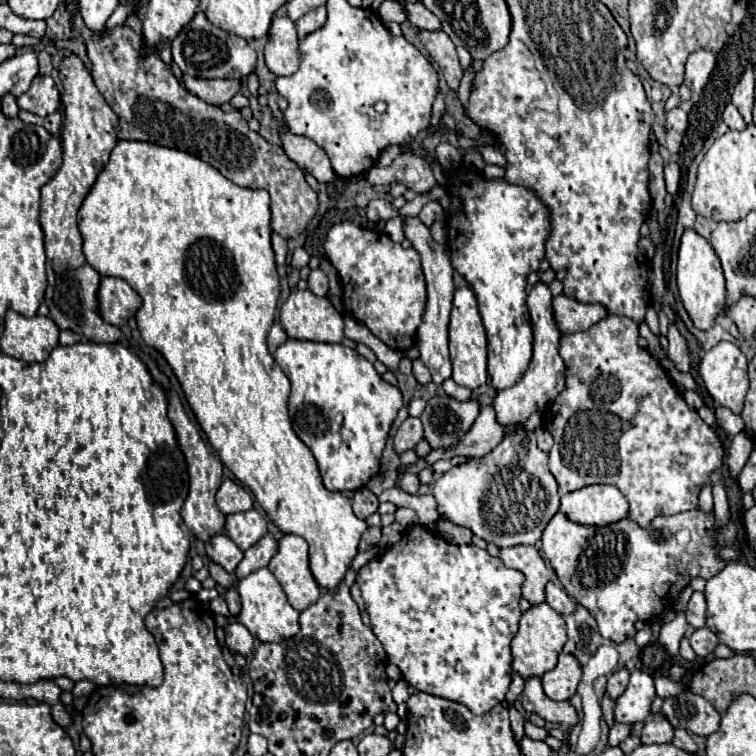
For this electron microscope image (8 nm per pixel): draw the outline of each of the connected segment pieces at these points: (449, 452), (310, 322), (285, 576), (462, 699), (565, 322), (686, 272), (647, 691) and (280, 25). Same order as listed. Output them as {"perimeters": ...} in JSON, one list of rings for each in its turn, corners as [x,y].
{"perimeters":[[[[488,405],[480,411],[472,429],[464,435],[464,439],[456,447],[430,451],[424,457],[424,461],[426,461],[426,465],[432,465],[438,459],[448,459],[448,457],[454,457],[454,455],[484,457],[488,451],[492,451],[504,439],[504,431],[506,431],[506,427],[496,421],[496,411],[492,409],[492,405]]],[[[294,289],[280,309],[280,325],[290,339],[342,343],[344,321],[326,297]]],[[[284,535],[278,539],[278,551],[274,553],[268,569],[282,585],[288,603],[296,611],[304,611],[320,597],[320,587],[308,567],[308,543],[298,535]]],[[[414,525],[408,527],[402,533],[402,539],[398,543],[394,543],[380,559],[374,559],[370,563],[366,563],[360,571],[358,571],[358,585],[362,591],[362,597],[366,601],[366,609],[370,615],[370,623],[372,623],[372,631],[378,637],[378,641],[382,643],[388,661],[396,663],[398,669],[402,671],[402,677],[406,679],[406,683],[410,683],[412,687],[416,687],[418,691],[442,697],[442,699],[450,699],[456,703],[466,705],[472,713],[482,715],[486,711],[490,711],[492,707],[496,707],[498,703],[504,701],[504,695],[510,687],[510,675],[512,675],[512,653],[510,653],[510,641],[514,639],[516,631],[518,631],[518,621],[522,617],[522,611],[518,607],[520,599],[522,599],[522,587],[524,583],[524,575],[518,569],[508,569],[500,557],[492,557],[486,549],[480,549],[478,545],[456,545],[456,543],[448,543],[446,539],[442,539],[440,535],[436,535],[434,531],[426,529],[424,525]]],[[[562,293],[554,297],[554,315],[560,331],[566,335],[574,331],[584,331],[610,313],[608,309],[604,309],[604,305],[584,305],[582,301],[572,301],[572,297]]],[[[686,229],[682,239],[680,239],[676,281],[678,281],[680,299],[682,299],[688,315],[690,315],[690,319],[694,321],[694,325],[702,331],[710,329],[714,325],[718,313],[722,311],[724,303],[726,303],[726,285],[724,285],[720,259],[716,257],[710,241],[692,229]]],[[[634,671],[630,675],[630,683],[626,691],[616,699],[614,721],[634,725],[644,721],[650,715],[650,705],[656,697],[654,681],[648,673]]],[[[274,17],[264,49],[266,65],[274,75],[292,75],[298,69],[298,35],[288,17]]]]}

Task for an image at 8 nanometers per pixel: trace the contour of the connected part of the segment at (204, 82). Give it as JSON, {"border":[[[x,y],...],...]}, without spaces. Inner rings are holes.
{"border":[[[184,75],[184,87],[194,93],[196,97],[204,99],[212,105],[228,103],[230,97],[234,97],[240,91],[240,81],[236,79],[196,79]]]}

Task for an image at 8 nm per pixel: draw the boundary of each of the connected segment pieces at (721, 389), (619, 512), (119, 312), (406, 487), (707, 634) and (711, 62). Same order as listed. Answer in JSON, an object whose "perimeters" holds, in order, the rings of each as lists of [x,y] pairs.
{"perimeters":[[[[722,341],[706,351],[700,361],[700,377],[716,403],[742,413],[748,393],[748,373],[746,357],[734,343]]],[[[590,485],[566,493],[560,511],[580,525],[610,525],[628,515],[628,501],[612,485]]],[[[102,277],[98,303],[104,321],[120,327],[136,315],[142,305],[142,299],[126,281],[116,277]]],[[[404,473],[404,477],[402,477],[402,483],[400,483],[400,489],[402,491],[406,491],[406,493],[410,493],[410,495],[416,495],[418,493],[418,489],[420,489],[420,481],[418,481],[418,475],[414,475],[414,473]]],[[[702,627],[702,629],[696,629],[690,637],[690,645],[692,649],[696,651],[698,657],[708,657],[716,645],[718,645],[718,637],[708,629],[708,627]]],[[[698,49],[694,51],[688,61],[686,61],[686,71],[684,71],[684,85],[692,91],[692,93],[700,93],[704,89],[704,85],[710,79],[710,73],[716,65],[716,53],[706,51],[706,49]]]]}

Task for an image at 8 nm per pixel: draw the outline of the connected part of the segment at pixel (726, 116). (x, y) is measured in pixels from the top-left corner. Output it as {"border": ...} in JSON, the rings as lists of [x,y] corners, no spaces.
{"border":[[[730,103],[730,105],[726,105],[726,109],[724,109],[724,113],[722,113],[722,121],[730,127],[730,129],[744,129],[746,127],[746,123],[744,123],[744,119],[742,119],[742,115],[738,113],[738,109]]]}

